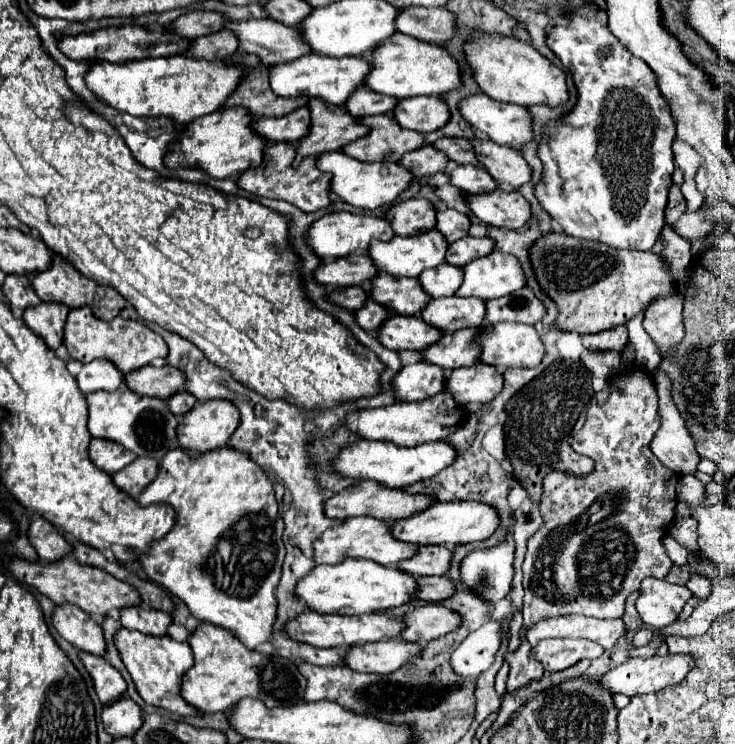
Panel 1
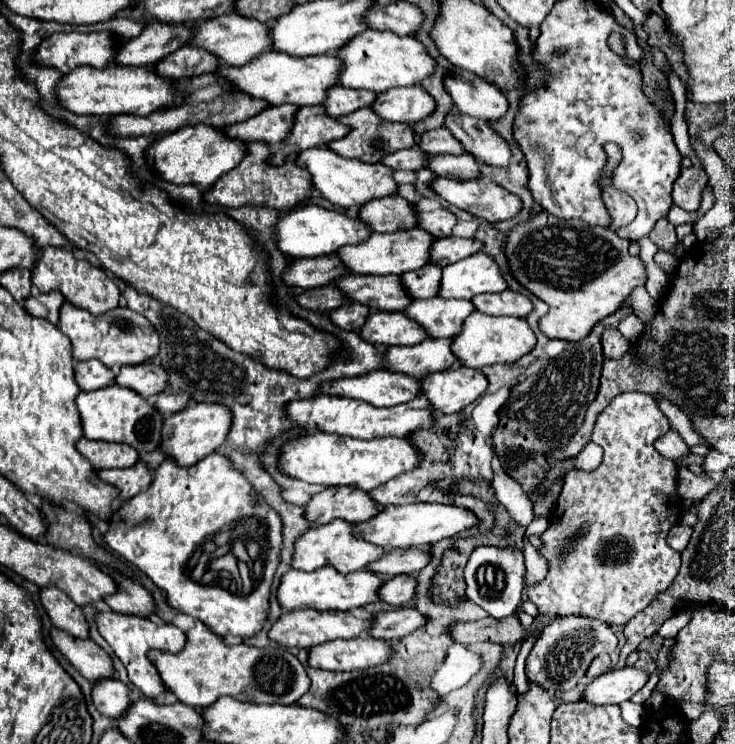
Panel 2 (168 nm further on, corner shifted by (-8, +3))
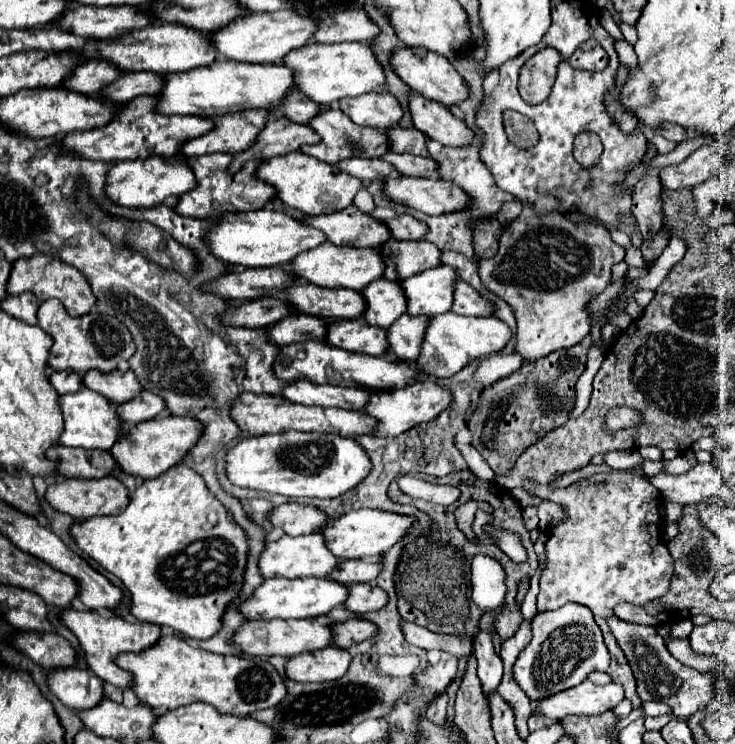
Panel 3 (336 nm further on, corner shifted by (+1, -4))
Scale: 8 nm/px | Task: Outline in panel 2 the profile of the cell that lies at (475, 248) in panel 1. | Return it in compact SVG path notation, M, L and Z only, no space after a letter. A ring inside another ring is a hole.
M435 238L431 244L431 264L437 266L447 266L457 260L463 260L475 252L481 250L481 242L473 238Z

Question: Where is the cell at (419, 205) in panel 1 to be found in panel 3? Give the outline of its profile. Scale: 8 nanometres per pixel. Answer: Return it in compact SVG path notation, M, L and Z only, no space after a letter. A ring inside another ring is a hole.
M350 205L334 215L308 217L304 223L324 231L328 241L334 245L378 247L392 237L386 223L362 213L356 205Z

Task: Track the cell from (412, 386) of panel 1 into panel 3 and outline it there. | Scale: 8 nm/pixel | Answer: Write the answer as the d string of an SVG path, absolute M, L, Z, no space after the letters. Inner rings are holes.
M298 379L282 391L282 397L292 403L302 405L320 405L320 407L338 407L350 411L364 411L370 403L370 391L364 387L340 387L340 385L318 385L308 379Z

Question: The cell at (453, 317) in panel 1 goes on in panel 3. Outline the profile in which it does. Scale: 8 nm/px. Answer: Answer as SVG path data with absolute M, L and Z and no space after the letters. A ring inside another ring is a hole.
M400 315L392 327L388 329L390 353L398 359L414 361L422 351L422 341L426 337L426 329L430 325L430 315Z

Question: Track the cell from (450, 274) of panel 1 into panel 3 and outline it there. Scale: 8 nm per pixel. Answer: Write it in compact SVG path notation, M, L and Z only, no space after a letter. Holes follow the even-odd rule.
M376 279L370 287L362 289L366 295L366 315L364 321L378 327L390 327L402 313L406 313L408 299L398 281Z

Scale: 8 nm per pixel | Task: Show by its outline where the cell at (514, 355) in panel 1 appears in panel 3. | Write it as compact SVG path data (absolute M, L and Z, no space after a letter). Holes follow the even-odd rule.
M452 311L434 315L426 331L422 353L418 357L418 367L422 373L434 373L440 379L452 377L460 369L464 369L470 361L502 351L510 339L512 339L510 327L496 317L462 317L454 315Z

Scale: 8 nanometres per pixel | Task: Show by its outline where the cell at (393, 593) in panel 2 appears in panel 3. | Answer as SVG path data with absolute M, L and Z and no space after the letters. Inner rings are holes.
M358 583L348 589L348 599L346 599L346 609L352 613L370 613L378 611L388 603L388 595L382 587L370 585L370 583Z

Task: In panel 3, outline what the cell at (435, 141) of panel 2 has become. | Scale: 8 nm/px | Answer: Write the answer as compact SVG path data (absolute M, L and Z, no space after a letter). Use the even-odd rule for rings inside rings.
M394 127L386 133L390 133L390 151L422 155L422 157L430 155L428 153L428 135L424 135L422 131Z

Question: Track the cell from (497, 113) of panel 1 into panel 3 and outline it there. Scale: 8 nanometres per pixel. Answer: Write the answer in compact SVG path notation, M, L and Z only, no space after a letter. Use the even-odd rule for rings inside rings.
M406 47L406 49L396 49L392 55L392 67L394 71L412 87L412 91L420 93L426 99L432 99L444 107L460 105L470 97L468 83L462 79L462 75L452 67L448 59L442 59L440 55L422 51L422 47Z

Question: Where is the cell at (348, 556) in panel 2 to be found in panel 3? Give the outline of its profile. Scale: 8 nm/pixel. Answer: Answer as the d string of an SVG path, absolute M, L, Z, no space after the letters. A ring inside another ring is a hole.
M310 533L302 537L282 535L278 541L270 541L260 555L260 571L264 579L270 579L270 577L286 577L286 579L328 577L338 567L338 563L340 559L326 549L322 533Z

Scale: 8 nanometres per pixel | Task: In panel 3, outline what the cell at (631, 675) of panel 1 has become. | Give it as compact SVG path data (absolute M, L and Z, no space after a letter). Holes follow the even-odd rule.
M584 679L578 687L566 689L550 699L536 703L536 711L546 717L562 721L570 715L594 715L614 709L624 697L624 687L618 683L596 685L590 679Z

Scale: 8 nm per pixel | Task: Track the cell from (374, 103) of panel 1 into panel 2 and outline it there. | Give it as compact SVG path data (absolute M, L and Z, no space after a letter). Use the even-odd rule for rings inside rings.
M335 86L327 94L327 100L323 102L323 108L325 108L327 116L339 118L339 116L345 116L349 112L355 112L357 108L371 106L373 100L375 100L375 92L369 92L369 90L351 90L351 88Z

